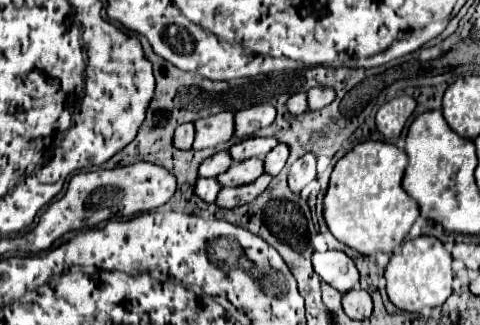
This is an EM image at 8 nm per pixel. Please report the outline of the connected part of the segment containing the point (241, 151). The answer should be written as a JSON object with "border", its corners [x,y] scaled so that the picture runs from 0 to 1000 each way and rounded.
{"border":[[[517,422],[517,428],[488,440],[475,458],[475,471],[479,471],[483,495],[508,495],[508,489],[521,489],[521,483],[546,489],[575,446],[579,446],[579,434],[571,422]]]}

